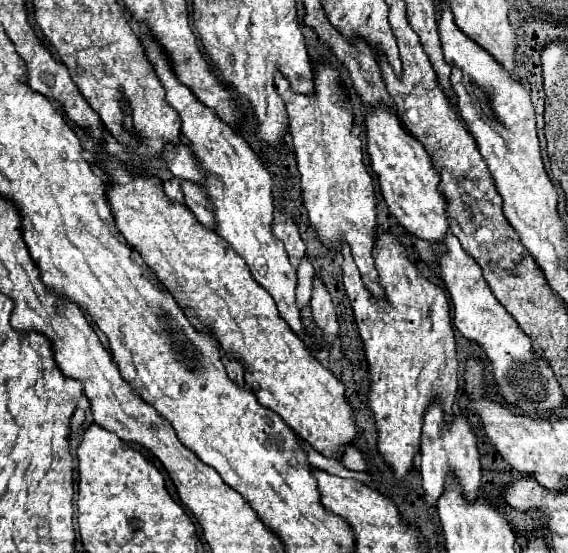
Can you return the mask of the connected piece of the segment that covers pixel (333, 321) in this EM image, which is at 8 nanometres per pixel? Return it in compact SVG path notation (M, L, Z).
M314 275L314 283L312 283L312 315L314 315L314 323L324 331L326 335L326 343L332 345L332 341L338 337L338 315L334 311L332 305L332 297L326 289L326 285Z

